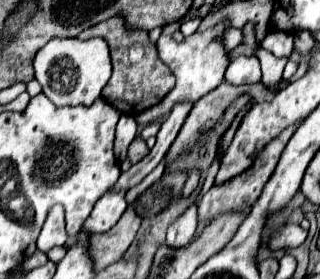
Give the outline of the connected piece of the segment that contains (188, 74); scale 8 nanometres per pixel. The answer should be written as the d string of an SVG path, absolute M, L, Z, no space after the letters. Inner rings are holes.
M175 22L175 24L167 24L167 26L163 28L163 34L161 34L161 38L159 38L159 42L157 42L159 58L161 58L165 64L173 66L173 74L175 74L175 78L177 78L177 86L175 86L157 106L153 106L153 108L149 108L149 110L145 110L145 112L141 112L141 114L135 116L135 120L137 120L139 126L145 126L145 124L149 124L149 122L161 118L163 114L169 112L169 108L173 108L173 104L177 104L177 102L181 102L181 100L197 102L201 96L205 96L207 92L211 92L213 88L217 88L217 86L223 82L223 78L225 78L225 68L229 66L231 60L229 60L227 48L225 48L223 42L221 42L221 36L223 36L223 32L225 32L229 26L231 26L229 22L219 22L219 24L215 24L215 26L209 28L209 30L195 32L195 34L191 34L189 38L183 38L181 42L175 42L175 40L171 38L171 34L177 30L177 22Z

